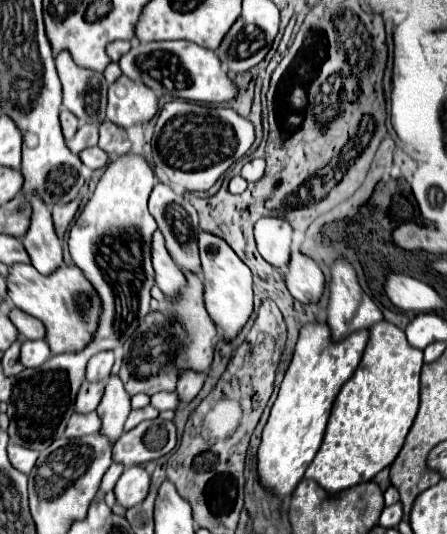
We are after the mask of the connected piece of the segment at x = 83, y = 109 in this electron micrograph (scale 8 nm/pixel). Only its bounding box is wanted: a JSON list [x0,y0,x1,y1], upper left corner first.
[56,52,106,124]

